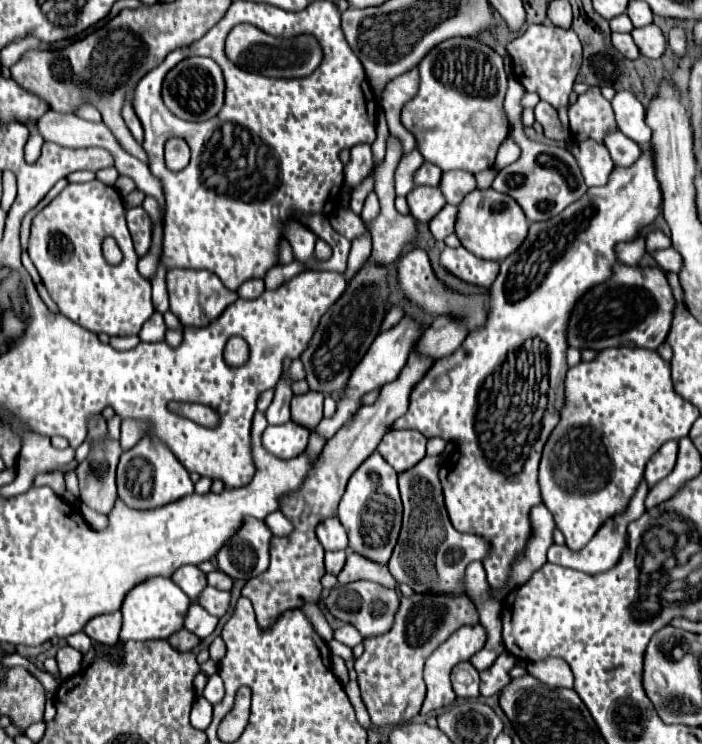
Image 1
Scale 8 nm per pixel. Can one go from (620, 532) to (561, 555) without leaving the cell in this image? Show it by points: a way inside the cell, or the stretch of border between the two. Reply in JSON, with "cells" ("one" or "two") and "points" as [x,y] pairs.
{"cells":"one","points":[[602,564]]}

